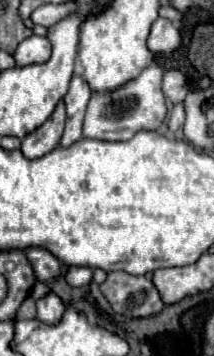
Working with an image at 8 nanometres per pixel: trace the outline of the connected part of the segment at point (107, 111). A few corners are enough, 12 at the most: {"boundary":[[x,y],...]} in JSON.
{"boundary":[[151,65],[111,95],[93,95],[83,137],[127,141],[167,115]]}

